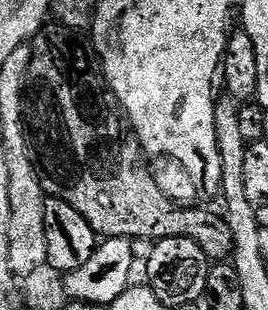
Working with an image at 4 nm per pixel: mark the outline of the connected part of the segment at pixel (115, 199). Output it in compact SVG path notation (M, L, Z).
M65 27L58 29L43 28L34 36L30 45L30 76L28 88L24 94L24 113L28 118L31 130L43 133L54 148L54 157L33 158L38 171L40 187L46 197L55 197L75 211L80 211L84 219L92 227L95 235L102 239L125 237L157 243L165 237L187 237L204 251L211 262L225 262L234 252L234 232L228 227L225 216L221 212L213 213L210 209L194 209L177 205L170 201L160 187L156 187L153 172L142 160L143 154L133 140L126 141L122 134L124 121L121 116L114 117L115 110L102 105L102 97L94 93L94 88L103 80L100 62L93 48L78 45L73 32Z

